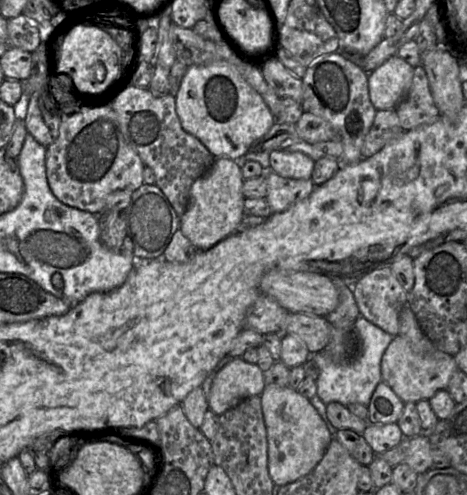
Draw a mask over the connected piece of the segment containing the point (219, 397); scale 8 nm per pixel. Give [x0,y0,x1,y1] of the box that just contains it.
[208,357,264,416]

